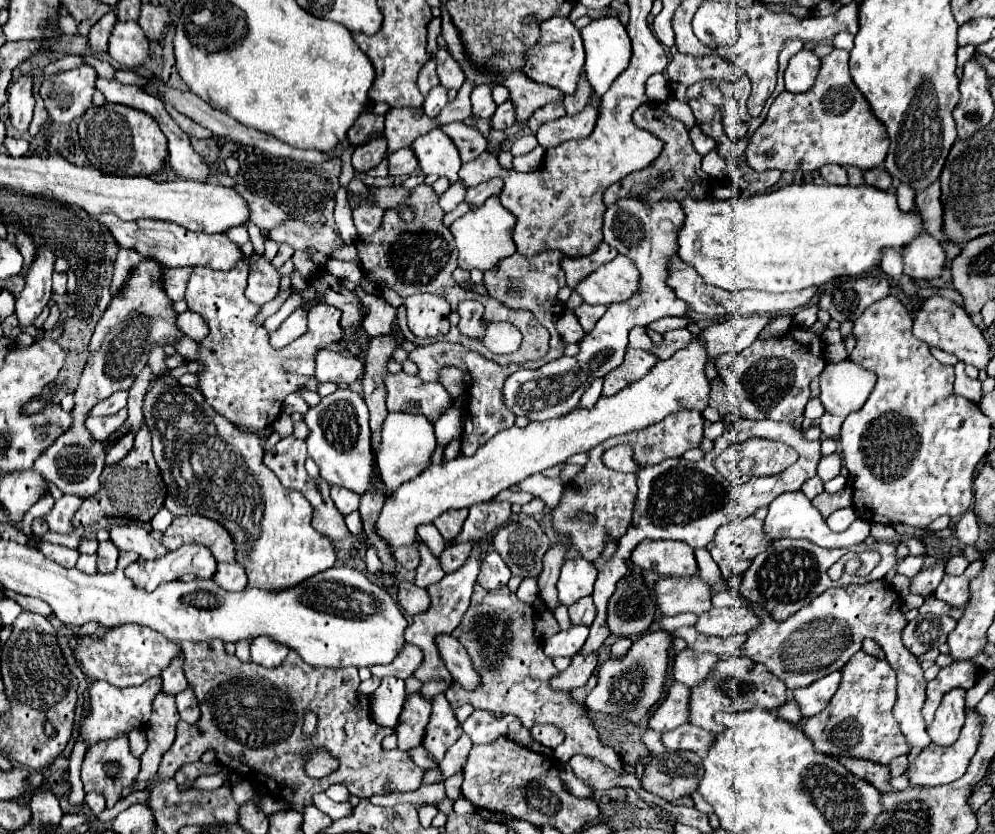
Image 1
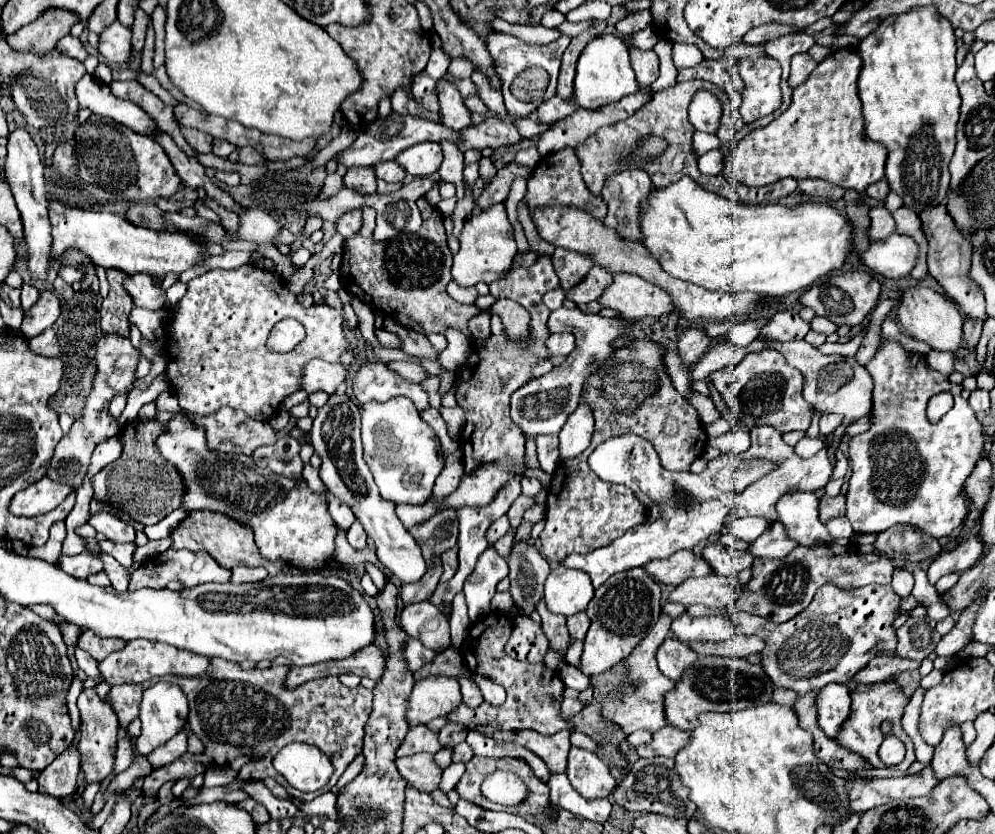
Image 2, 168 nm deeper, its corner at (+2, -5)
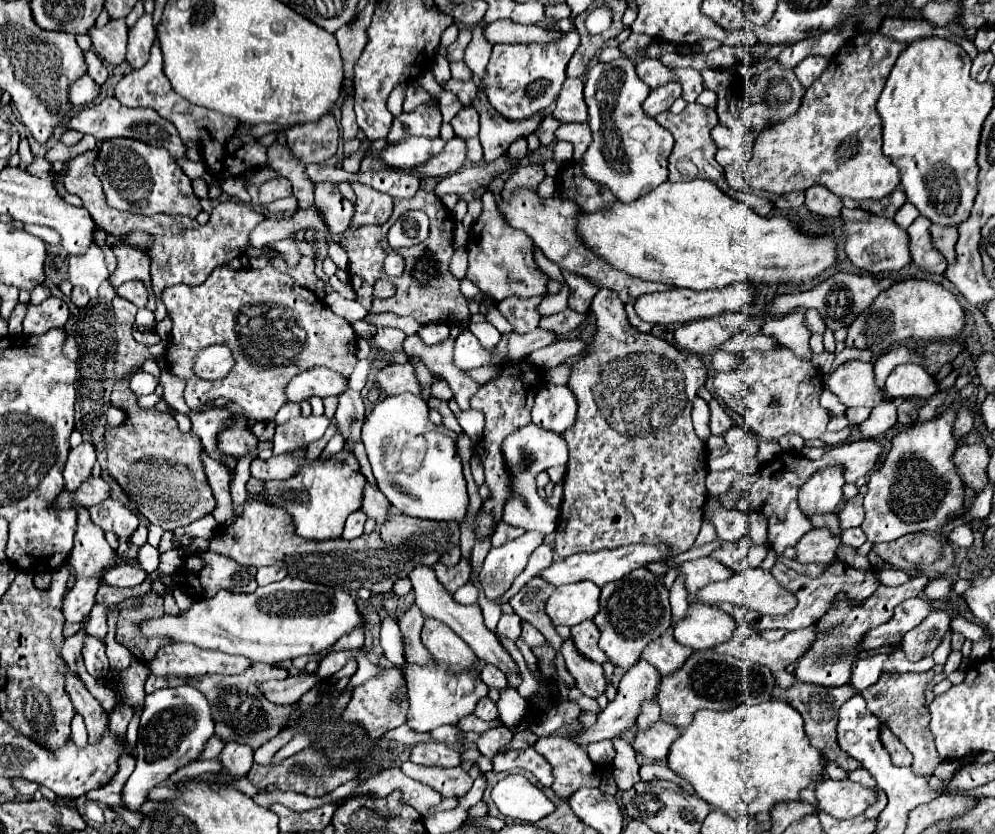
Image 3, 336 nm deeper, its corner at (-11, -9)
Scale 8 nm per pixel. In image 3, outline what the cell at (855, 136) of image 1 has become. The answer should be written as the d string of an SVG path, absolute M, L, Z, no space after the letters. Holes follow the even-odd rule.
M858 33L848 39L840 53L830 61L828 69L814 81L802 99L802 105L794 117L764 129L756 137L754 153L750 161L744 163L742 173L746 183L754 191L768 193L790 193L790 191L806 191L812 185L824 185L840 197L850 197L856 201L862 199L882 199L892 193L900 185L900 173L892 159L882 153L882 133L880 133L880 117L876 113L876 101L882 93L884 81L896 63L896 57L906 47L906 43L896 43L878 33Z

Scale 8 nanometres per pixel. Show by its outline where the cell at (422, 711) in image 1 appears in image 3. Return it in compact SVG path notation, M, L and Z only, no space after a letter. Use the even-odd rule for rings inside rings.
M428 741L428 743L418 743L412 747L410 761L416 765L426 765L426 767L456 767L460 765L460 753L458 749L452 749L446 743Z

